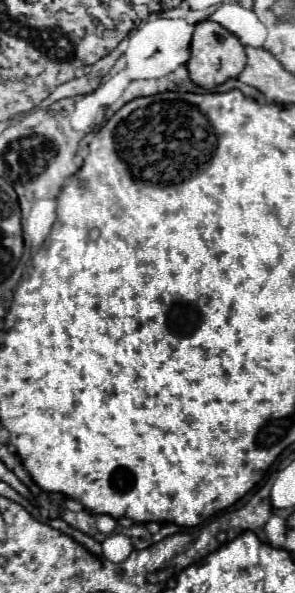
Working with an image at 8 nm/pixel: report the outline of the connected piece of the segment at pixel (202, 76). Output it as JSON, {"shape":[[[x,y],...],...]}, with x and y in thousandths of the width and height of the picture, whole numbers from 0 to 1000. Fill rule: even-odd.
{"shape":[[[698,32],[698,35],[678,35],[658,49],[651,96],[631,106],[631,113],[637,113],[644,133],[664,143],[678,143],[692,150],[719,150],[725,143],[746,143],[820,123],[820,113],[834,113],[834,86],[820,79],[820,73],[807,73],[800,59],[780,59],[780,52],[766,52],[746,39]]]}

